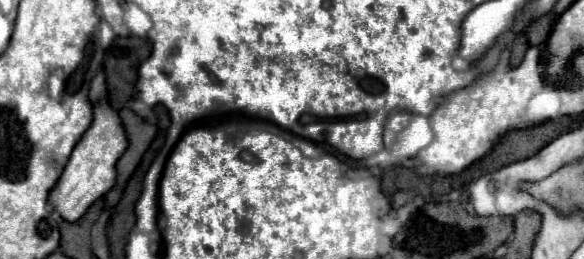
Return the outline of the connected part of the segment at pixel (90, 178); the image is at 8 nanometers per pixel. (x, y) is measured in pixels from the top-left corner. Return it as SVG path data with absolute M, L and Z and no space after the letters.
M98 75L90 83L90 103L92 103L92 125L86 129L78 145L74 147L58 183L48 195L48 203L60 213L60 217L68 223L78 221L88 207L100 199L104 193L108 193L114 185L116 179L116 161L128 147L124 129L120 125L120 119L112 107L108 107L106 101L106 85L104 85L104 75Z

